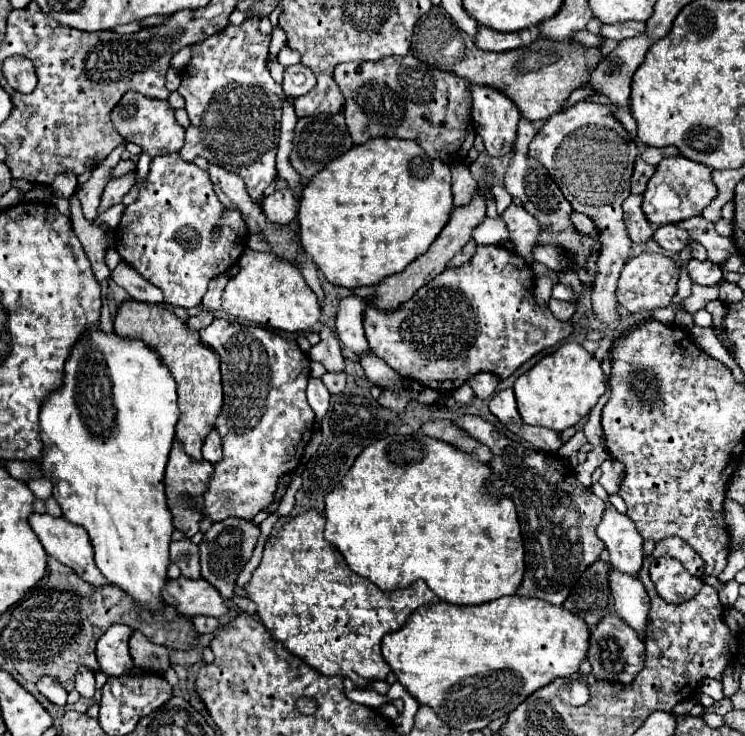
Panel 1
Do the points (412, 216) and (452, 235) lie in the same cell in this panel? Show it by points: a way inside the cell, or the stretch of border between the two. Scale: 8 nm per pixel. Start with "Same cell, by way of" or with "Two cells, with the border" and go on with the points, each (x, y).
Two cells, with the border (403, 272), (410, 263), (415, 262), (420, 255), (426, 253), (432, 246), (436, 237), (444, 230), (455, 206)

